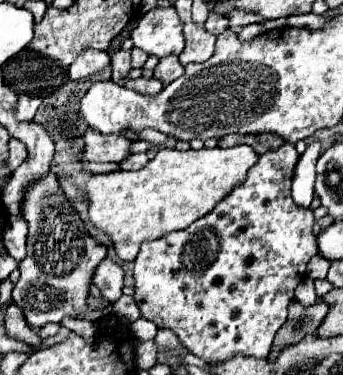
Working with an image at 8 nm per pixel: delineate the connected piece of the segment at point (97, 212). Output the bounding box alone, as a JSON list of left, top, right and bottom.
[87,145,259,261]

